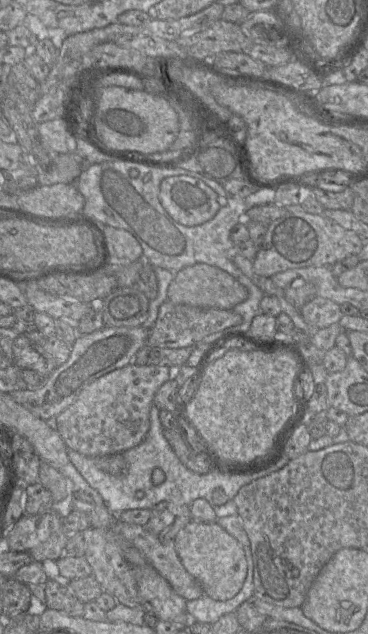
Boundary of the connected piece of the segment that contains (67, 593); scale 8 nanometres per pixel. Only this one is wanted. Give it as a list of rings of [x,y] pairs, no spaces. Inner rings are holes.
[[[59,577],[49,578],[45,583],[45,607],[65,612],[74,617],[84,615],[85,603],[70,590],[67,582]]]

